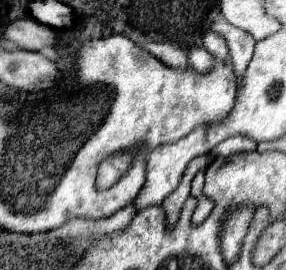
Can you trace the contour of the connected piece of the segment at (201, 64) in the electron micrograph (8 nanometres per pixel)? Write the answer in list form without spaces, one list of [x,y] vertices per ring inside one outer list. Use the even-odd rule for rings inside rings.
[[[192,45],[192,47],[188,49],[188,63],[190,63],[190,67],[196,69],[196,71],[210,71],[214,59],[212,59],[212,55],[210,55],[204,47]]]

